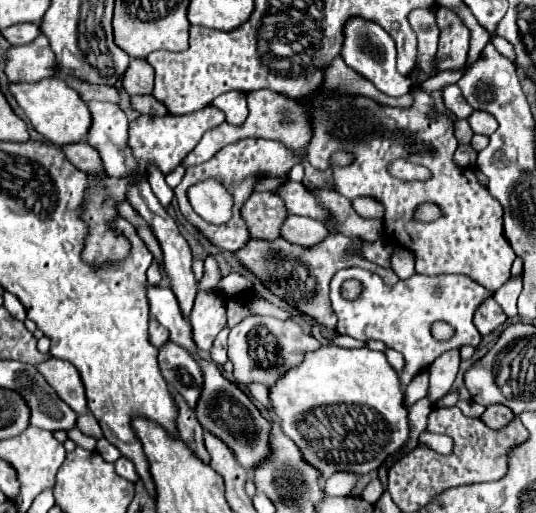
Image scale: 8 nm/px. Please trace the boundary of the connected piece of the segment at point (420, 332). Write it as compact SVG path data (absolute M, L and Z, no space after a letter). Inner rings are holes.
M344 268L338 270L330 284L330 298L332 308L338 316L338 334L352 336L360 342L377 340L384 342L388 348L398 350L404 356L404 370L400 374L400 384L406 386L412 382L416 374L426 370L440 354L448 350L460 350L464 346L478 348L482 342L480 332L474 326L476 310L494 294L480 286L478 282L470 280L470 276L462 274L438 274L438 276L424 276L412 274L408 280L400 280L394 286L386 286L380 276L362 270L362 268ZM356 278L364 284L364 290L358 300L344 300L340 294L340 286L344 280ZM436 320L444 320L454 326L456 336L448 342L436 342L430 336L430 326Z

